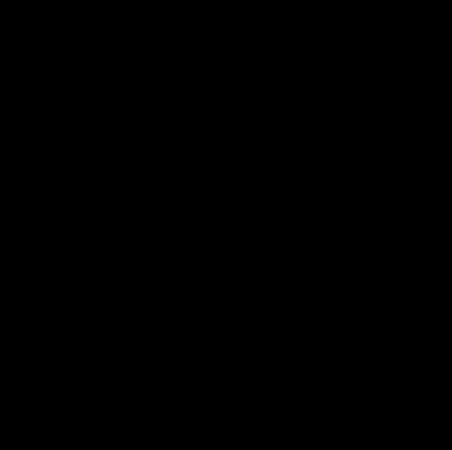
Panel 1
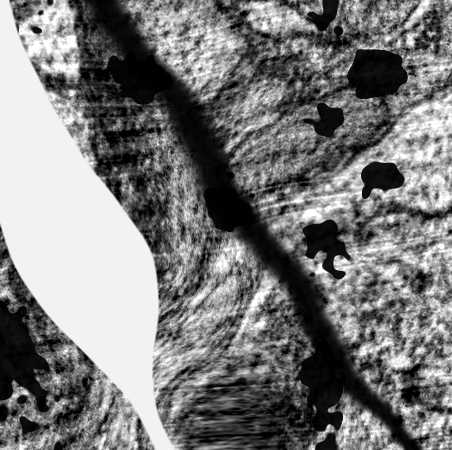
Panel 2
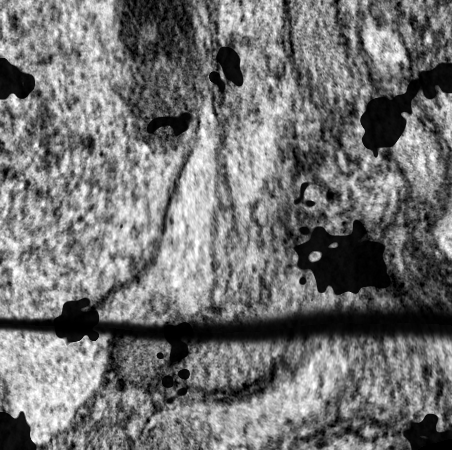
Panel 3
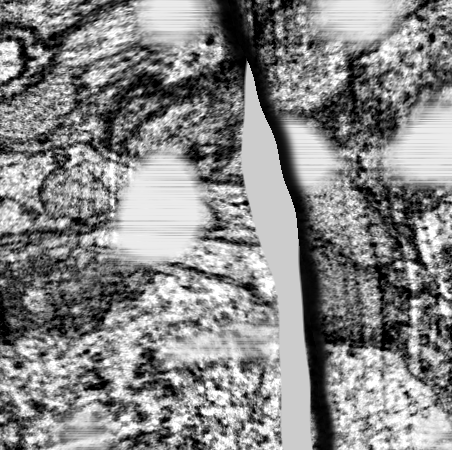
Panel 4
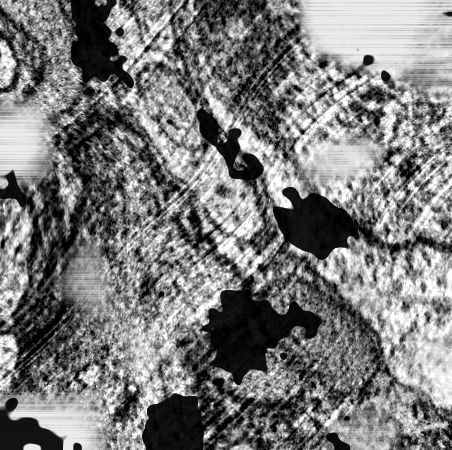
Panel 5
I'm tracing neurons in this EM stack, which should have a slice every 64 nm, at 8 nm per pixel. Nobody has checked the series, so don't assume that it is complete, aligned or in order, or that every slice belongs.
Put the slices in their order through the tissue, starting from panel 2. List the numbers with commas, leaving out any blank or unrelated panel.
2, 5, 4, 3

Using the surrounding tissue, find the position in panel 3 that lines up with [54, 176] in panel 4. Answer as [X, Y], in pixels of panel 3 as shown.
[259, 58]

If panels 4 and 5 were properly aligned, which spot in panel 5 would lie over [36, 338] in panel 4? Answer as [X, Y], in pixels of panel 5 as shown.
[272, 12]

